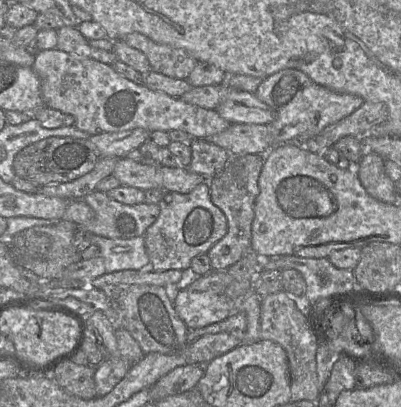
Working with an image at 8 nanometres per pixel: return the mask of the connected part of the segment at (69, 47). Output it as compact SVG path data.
M62 26L57 30L57 34L56 48L58 50L80 58L91 58L109 65L118 60L113 50L108 51L91 46L89 40L76 27Z

